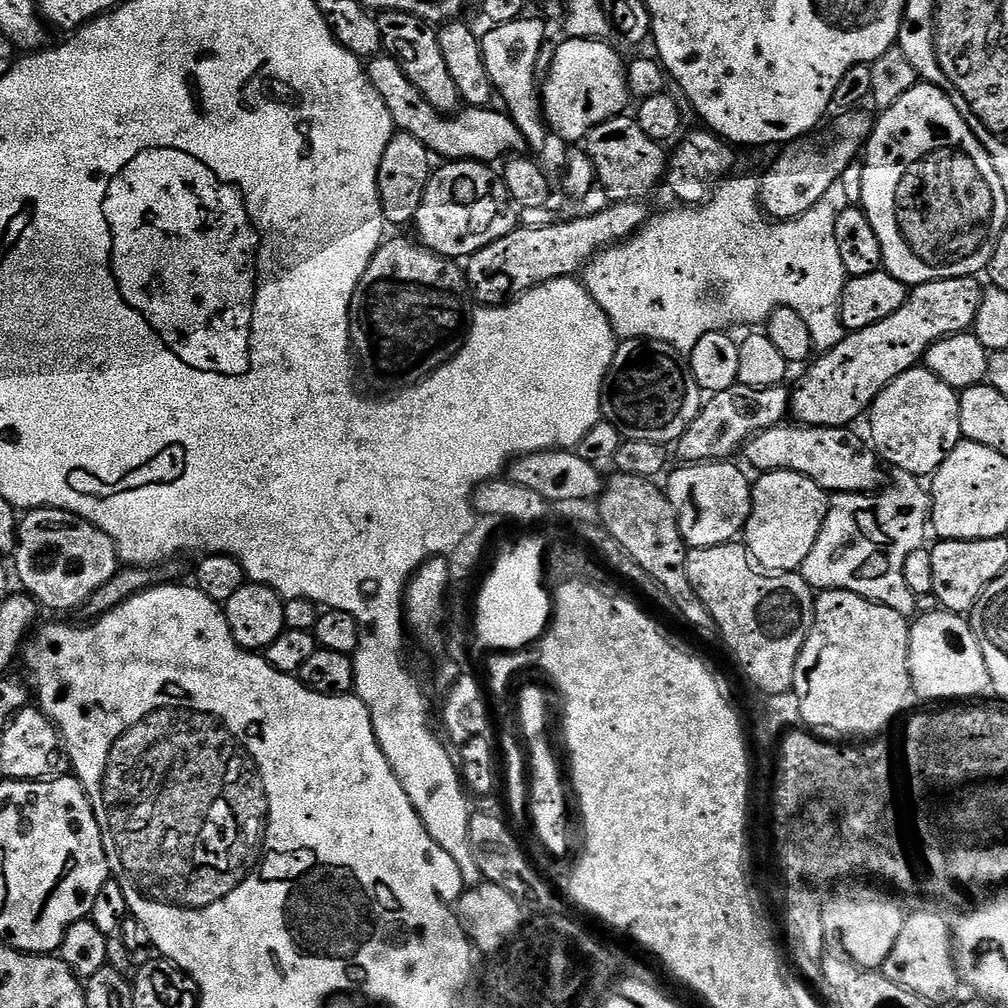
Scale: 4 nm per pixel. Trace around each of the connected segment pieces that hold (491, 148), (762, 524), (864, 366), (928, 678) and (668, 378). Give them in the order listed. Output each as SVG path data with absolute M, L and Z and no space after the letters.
M387 54L373 56L367 61L366 71L374 90L378 90L382 102L386 102L386 110L390 110L393 125L401 132L414 134L418 142L427 146L429 153L437 157L444 156L440 158L448 162L454 160L496 162L492 160L498 159L499 156L507 157L509 154L520 154L525 151L526 145L518 126L514 126L512 119L503 111L492 112L491 107L464 106L452 115L439 112L437 108L430 106L430 102L426 102L426 98L422 98L422 94L418 94L410 78L402 74L396 59Z
M765 472L759 479L757 484L755 481L751 485L752 508L748 512L748 523L744 525L743 543L749 556L763 571L769 574L797 571L806 562L806 554L814 550L814 542L818 542L818 534L828 513L829 493L797 472Z
M963 276L917 284L909 291L907 302L894 310L890 318L882 318L882 322L874 322L874 326L866 330L848 332L838 346L813 359L803 369L804 377L790 392L791 419L798 424L809 424L811 428L846 428L855 425L855 420L871 409L882 389L906 370L917 367L939 340L956 336L959 332L968 332L975 325L978 306L984 297L980 282L975 276Z
M943 610L936 613L917 615L911 621L908 634L908 669L912 675L912 690L924 700L960 702L963 696L980 696L990 688L986 658L978 646L978 638L972 632L972 625L963 615Z
M624 340L617 347L602 386L600 415L621 432L619 435L623 439L671 445L679 440L681 434L690 426L690 422L694 422L701 407L700 387L694 382L685 357L678 350L674 350L674 346L661 340Z

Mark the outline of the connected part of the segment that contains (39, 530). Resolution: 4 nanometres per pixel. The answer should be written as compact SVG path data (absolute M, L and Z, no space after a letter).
M34 508L23 513L22 519L18 524L18 531L16 534L16 551L14 553L14 561L16 560L16 572L14 568L14 576L20 579L20 584L27 595L34 597L36 603L40 605L41 609L52 612L68 612L71 608L83 609L88 601L98 590L102 590L106 586L106 582L110 582L110 578L114 578L118 569L121 567L122 561L120 555L116 553L116 544L110 539L106 538L106 534L102 534L102 530L98 530L90 522L86 522L82 518L78 518L74 514L70 514L66 510L58 510L57 508Z

